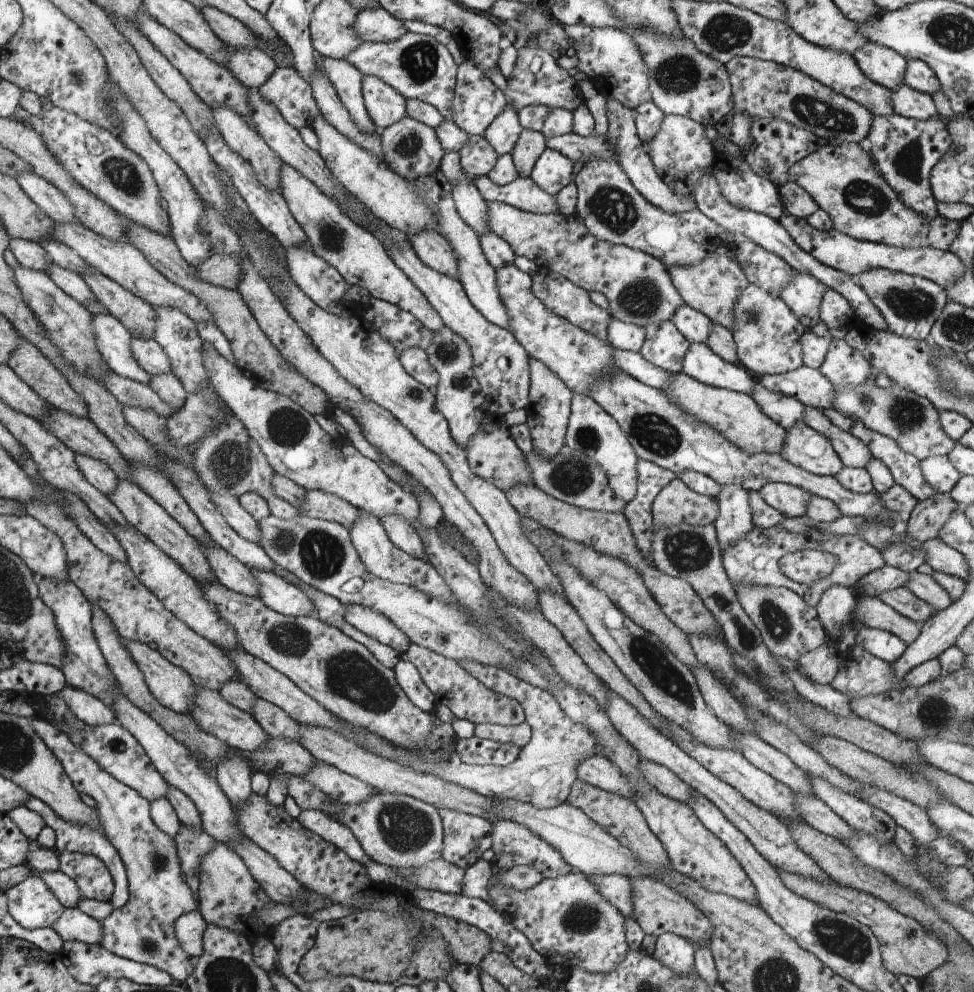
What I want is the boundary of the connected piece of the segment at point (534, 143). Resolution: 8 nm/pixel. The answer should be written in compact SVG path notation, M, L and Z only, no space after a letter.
M523 129L510 153L521 177L532 176L533 168L546 148L546 139L540 131Z

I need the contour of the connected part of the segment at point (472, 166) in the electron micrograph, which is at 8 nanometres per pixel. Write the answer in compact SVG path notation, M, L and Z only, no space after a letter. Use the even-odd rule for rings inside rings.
M470 135L458 152L461 168L470 178L489 175L496 167L499 155L483 135Z

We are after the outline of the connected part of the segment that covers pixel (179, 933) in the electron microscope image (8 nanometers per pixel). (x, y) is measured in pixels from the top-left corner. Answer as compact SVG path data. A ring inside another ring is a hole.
M191 911L176 920L173 925L175 938L188 957L195 959L202 955L203 935L207 926L200 911Z

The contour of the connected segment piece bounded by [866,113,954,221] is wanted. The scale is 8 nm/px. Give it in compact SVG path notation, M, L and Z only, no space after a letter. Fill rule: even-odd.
M895 113L890 117L876 116L866 145L875 159L878 172L894 190L897 198L928 221L937 218L937 202L933 198L929 179L933 166L954 146L946 121L942 118L920 121Z

